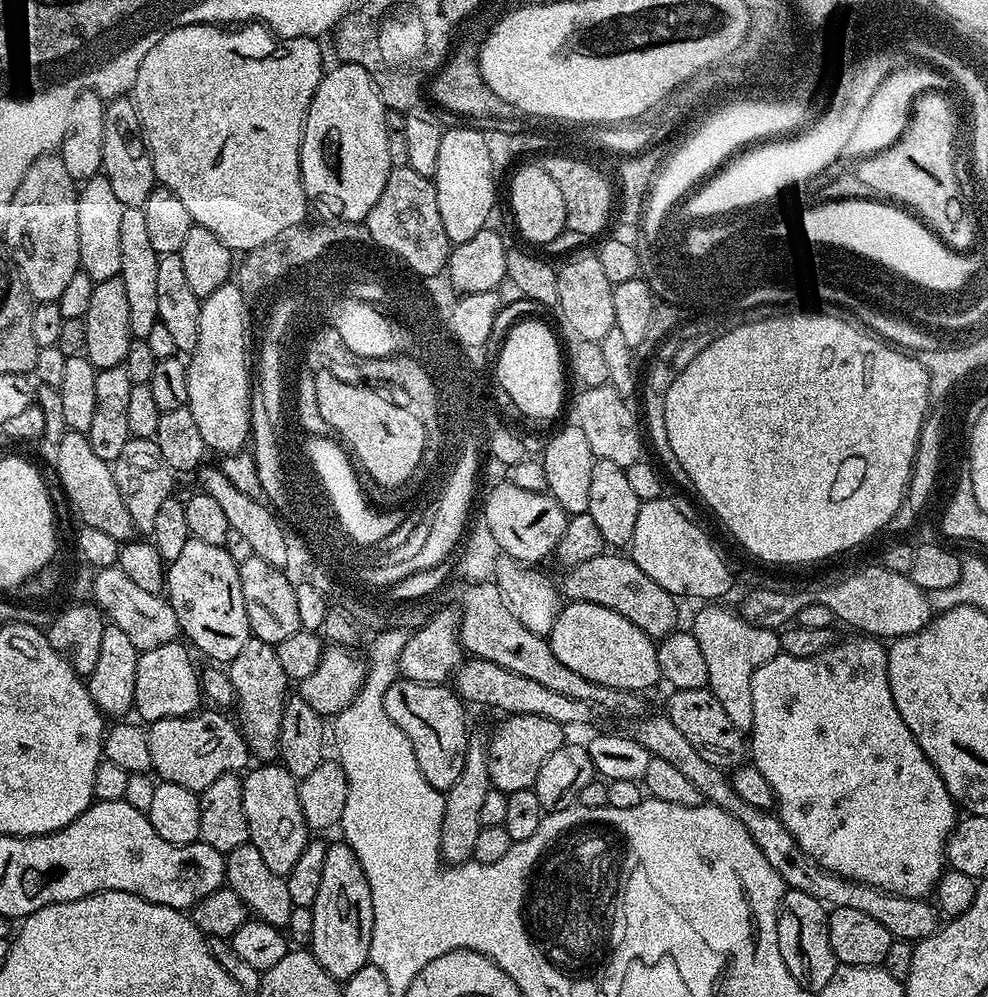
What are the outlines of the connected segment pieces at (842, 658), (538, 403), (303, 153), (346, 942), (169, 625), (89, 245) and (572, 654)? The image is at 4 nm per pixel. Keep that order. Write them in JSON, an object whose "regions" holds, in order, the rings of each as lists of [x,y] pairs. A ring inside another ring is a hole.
{"regions":[[[[856,634],[853,637],[853,640],[841,639],[831,644],[826,651],[814,654],[810,658],[778,655],[770,662],[758,666],[758,670],[754,670],[754,722],[750,733],[750,760],[756,763],[755,771],[765,778],[765,782],[773,791],[774,808],[781,823],[809,860],[820,865],[825,872],[836,873],[847,880],[868,884],[894,895],[924,898],[935,889],[940,876],[946,871],[948,836],[956,826],[958,805],[946,790],[946,782],[942,782],[938,770],[926,758],[926,754],[922,754],[922,746],[918,746],[914,734],[910,734],[910,726],[902,722],[898,706],[894,706],[894,694],[890,694],[888,654],[885,645],[871,636]]],[[[524,320],[509,330],[500,348],[500,357],[495,357],[494,371],[501,390],[508,396],[508,404],[522,415],[532,420],[552,420],[563,404],[565,407],[566,360],[562,352],[560,356],[560,344],[555,334],[542,321]]],[[[343,62],[335,66],[337,68],[329,67],[325,71],[303,117],[310,126],[304,126],[304,135],[300,138],[300,177],[313,213],[316,211],[318,215],[325,216],[324,220],[328,222],[359,225],[367,221],[374,202],[378,202],[378,194],[382,194],[382,186],[386,186],[386,178],[392,173],[394,157],[387,150],[390,131],[385,106],[376,92],[376,83],[366,70],[362,70],[362,66]],[[328,110],[338,110],[336,114],[344,114],[348,122],[348,170],[342,170],[342,178],[334,178],[328,170],[322,170],[322,160],[314,146],[316,140],[312,140],[312,132],[320,130],[318,126],[326,126],[322,122],[334,120],[328,118],[328,114],[332,114]]],[[[337,840],[327,847],[320,888],[311,906],[314,918],[309,944],[315,960],[338,981],[346,981],[369,961],[373,930],[373,899],[365,872],[351,847]]],[[[119,566],[97,571],[92,594],[96,607],[114,626],[118,626],[118,630],[129,636],[139,653],[154,650],[154,646],[162,646],[181,635],[178,614],[174,614],[167,599],[158,592],[149,594],[146,590],[138,590],[138,585],[131,578],[126,578]]],[[[103,174],[91,176],[79,185],[76,193],[78,202],[78,254],[80,271],[92,281],[105,280],[120,275],[122,270],[122,245],[118,243],[118,229],[122,226],[125,207],[118,202],[114,189]]],[[[590,602],[565,603],[558,622],[554,622],[554,630],[550,630],[546,639],[550,650],[554,650],[554,658],[558,658],[562,666],[570,666],[574,674],[582,674],[582,678],[595,684],[640,694],[645,691],[643,688],[661,683],[653,637],[638,630],[630,618],[622,618],[622,614],[606,606]]]]}

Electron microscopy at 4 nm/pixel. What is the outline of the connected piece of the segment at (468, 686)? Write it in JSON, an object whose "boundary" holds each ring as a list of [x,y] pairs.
{"boundary":[[[468,658],[461,663],[454,673],[454,691],[461,700],[472,704],[485,704],[488,708],[497,708],[500,714],[538,714],[538,718],[550,718],[550,722],[558,722],[561,726],[568,724],[584,724],[594,712],[593,705],[566,698],[566,694],[558,694],[534,682],[534,678],[522,678],[522,674],[514,674],[514,670],[505,670],[502,666],[494,666],[494,662]]]}

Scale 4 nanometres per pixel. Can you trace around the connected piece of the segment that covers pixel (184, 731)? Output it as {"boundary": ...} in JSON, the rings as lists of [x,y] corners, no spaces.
{"boundary":[[[197,710],[182,718],[153,720],[147,725],[152,772],[165,784],[186,786],[186,790],[197,794],[204,792],[210,782],[222,778],[222,774],[243,773],[250,761],[248,743],[237,721],[220,710],[204,711]]]}

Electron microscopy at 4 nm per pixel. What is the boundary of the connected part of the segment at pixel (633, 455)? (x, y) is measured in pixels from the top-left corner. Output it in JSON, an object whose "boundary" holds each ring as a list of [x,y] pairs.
{"boundary":[[[610,383],[602,386],[594,386],[593,388],[580,388],[577,391],[577,396],[570,400],[570,408],[572,404],[572,416],[570,416],[571,423],[578,426],[578,430],[583,430],[586,434],[586,439],[590,442],[590,450],[593,457],[598,460],[605,460],[606,462],[614,462],[623,468],[634,466],[634,462],[638,462],[645,455],[646,444],[642,439],[642,424],[636,416],[632,413],[632,408],[629,401],[622,395],[618,394],[618,390],[614,390],[614,386]]]}

